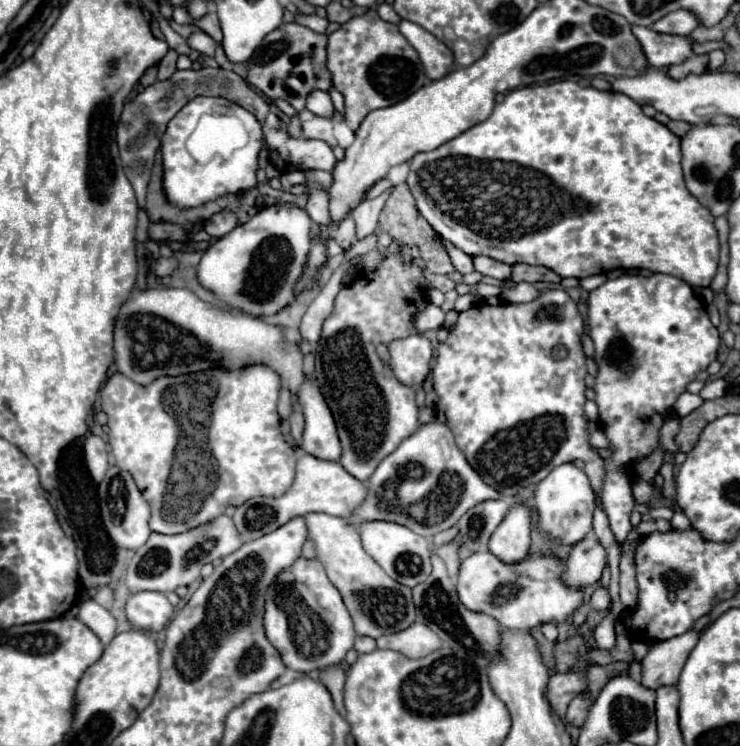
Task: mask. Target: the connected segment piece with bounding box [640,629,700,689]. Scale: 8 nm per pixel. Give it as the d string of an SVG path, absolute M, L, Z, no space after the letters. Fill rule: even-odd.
M686 631L678 637L666 639L666 641L656 641L648 655L642 659L642 677L640 683L658 689L658 685L674 685L678 683L682 665L694 645L698 643L700 633L698 631Z

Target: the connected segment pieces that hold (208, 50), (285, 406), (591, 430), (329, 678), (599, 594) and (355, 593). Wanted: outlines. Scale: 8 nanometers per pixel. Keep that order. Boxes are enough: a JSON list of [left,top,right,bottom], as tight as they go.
[[188,31,216,57],[278,387,292,419],[588,421,608,449],[318,665,346,717],[590,585,610,609],[306,513,416,639]]

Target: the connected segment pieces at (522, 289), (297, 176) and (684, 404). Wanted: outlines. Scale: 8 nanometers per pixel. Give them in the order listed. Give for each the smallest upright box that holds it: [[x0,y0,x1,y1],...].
[[502,283,540,303],[280,171,306,189],[674,393,704,417]]

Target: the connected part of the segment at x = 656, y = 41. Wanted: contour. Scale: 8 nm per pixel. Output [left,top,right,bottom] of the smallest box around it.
[632,27,694,69]

